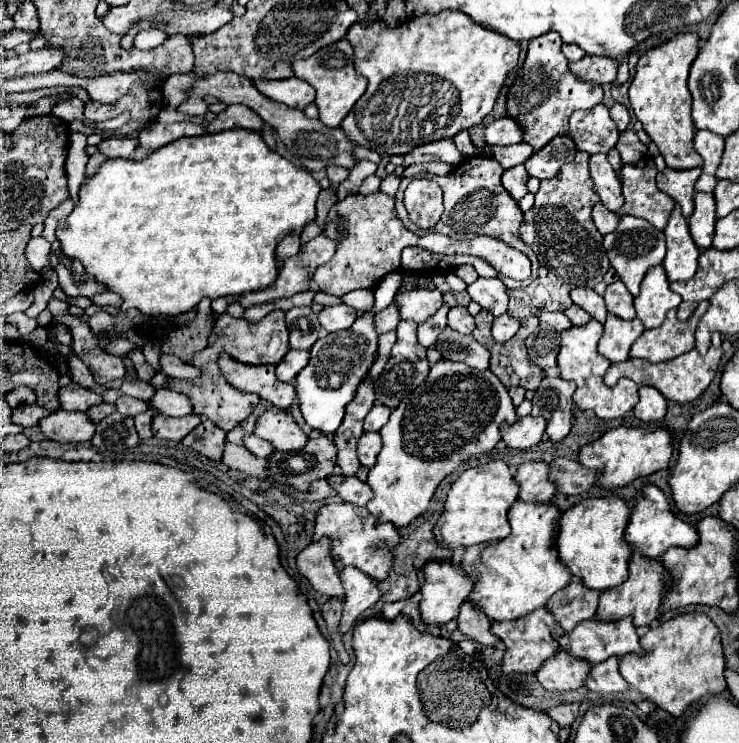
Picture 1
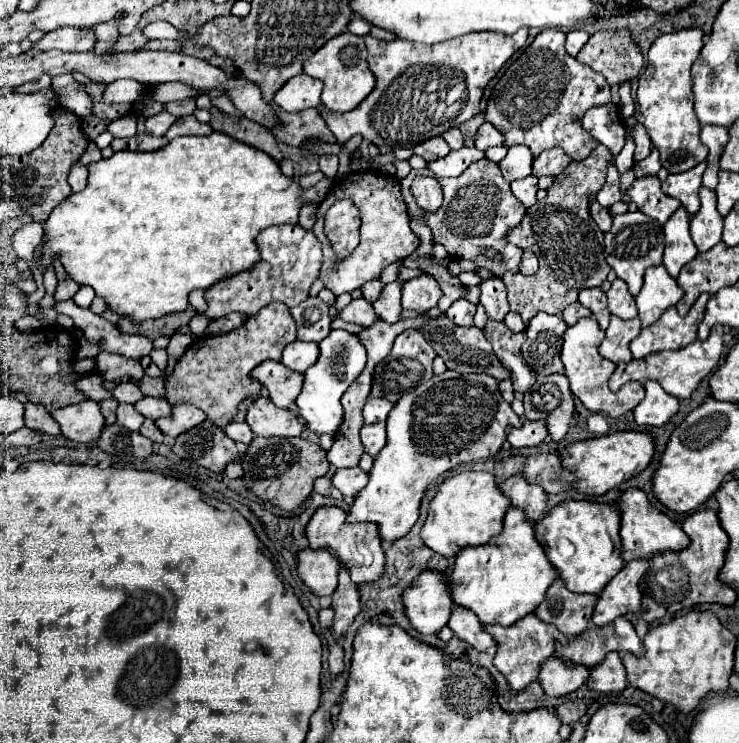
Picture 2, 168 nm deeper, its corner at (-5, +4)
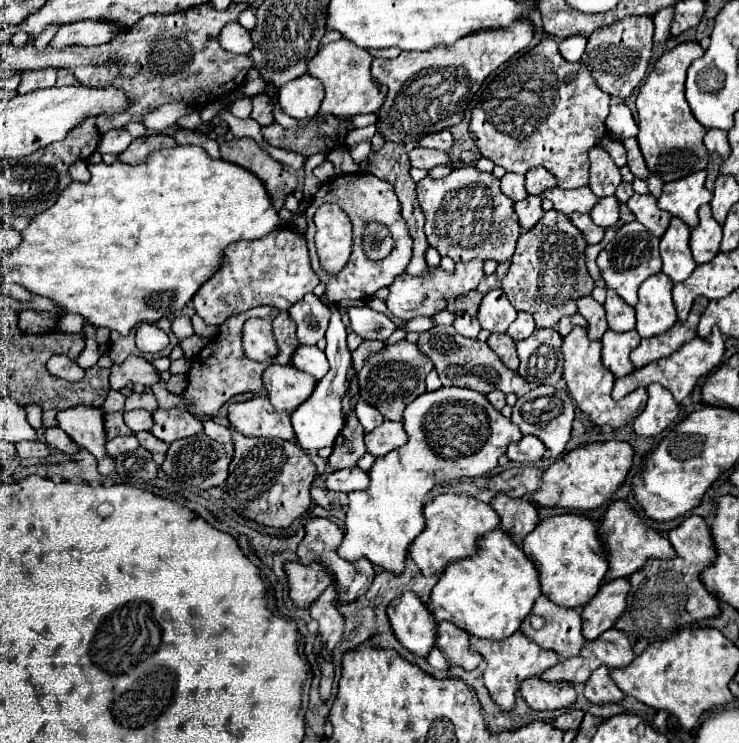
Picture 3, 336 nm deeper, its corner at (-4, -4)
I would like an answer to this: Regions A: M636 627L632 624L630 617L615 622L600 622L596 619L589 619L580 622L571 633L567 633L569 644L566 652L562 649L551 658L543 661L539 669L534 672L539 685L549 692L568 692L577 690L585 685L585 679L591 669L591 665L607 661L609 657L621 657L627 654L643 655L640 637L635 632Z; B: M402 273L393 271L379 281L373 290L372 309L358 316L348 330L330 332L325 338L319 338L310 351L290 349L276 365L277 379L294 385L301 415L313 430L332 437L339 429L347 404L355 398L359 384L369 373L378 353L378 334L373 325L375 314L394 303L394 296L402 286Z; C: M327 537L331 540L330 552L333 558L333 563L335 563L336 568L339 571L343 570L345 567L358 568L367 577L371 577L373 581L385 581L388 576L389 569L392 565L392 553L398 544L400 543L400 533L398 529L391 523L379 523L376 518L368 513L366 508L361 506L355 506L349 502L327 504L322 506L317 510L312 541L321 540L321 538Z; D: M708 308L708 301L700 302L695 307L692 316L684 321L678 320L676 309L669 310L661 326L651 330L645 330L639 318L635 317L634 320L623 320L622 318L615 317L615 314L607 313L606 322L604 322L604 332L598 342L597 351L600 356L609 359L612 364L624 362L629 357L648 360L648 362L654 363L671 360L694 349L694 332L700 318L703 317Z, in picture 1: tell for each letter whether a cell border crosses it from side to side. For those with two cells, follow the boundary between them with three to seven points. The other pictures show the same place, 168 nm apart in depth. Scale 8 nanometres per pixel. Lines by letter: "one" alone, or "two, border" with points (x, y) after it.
A: two, border (565, 652), (585, 660), (590, 665)
B: two, border (310, 351), (308, 361), (296, 374), (293, 383)
C: one
D: two, border (645, 330), (630, 346), (629, 356)

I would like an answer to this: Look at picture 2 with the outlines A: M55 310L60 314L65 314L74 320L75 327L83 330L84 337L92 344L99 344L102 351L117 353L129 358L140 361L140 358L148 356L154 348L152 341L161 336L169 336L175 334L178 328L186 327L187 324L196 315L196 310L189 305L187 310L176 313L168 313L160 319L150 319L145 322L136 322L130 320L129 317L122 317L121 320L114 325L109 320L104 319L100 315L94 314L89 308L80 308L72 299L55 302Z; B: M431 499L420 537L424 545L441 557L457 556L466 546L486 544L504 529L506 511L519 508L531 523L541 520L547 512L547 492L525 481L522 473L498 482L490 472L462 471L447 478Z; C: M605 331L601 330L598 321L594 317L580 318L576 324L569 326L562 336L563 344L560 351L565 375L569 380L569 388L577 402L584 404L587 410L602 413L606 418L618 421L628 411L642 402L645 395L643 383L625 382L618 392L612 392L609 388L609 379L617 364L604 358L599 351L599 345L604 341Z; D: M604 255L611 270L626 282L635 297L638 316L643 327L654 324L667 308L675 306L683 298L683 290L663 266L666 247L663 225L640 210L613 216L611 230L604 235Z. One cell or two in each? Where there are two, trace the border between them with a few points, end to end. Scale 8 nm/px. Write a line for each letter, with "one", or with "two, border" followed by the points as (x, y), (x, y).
A: two, border (116, 327), (125, 333), (145, 335), (151, 341)
B: two, border (498, 482), (500, 491), (508, 499), (512, 507)
C: one
D: two, border (662, 265), (650, 265), (644, 271), (641, 287), (635, 297)

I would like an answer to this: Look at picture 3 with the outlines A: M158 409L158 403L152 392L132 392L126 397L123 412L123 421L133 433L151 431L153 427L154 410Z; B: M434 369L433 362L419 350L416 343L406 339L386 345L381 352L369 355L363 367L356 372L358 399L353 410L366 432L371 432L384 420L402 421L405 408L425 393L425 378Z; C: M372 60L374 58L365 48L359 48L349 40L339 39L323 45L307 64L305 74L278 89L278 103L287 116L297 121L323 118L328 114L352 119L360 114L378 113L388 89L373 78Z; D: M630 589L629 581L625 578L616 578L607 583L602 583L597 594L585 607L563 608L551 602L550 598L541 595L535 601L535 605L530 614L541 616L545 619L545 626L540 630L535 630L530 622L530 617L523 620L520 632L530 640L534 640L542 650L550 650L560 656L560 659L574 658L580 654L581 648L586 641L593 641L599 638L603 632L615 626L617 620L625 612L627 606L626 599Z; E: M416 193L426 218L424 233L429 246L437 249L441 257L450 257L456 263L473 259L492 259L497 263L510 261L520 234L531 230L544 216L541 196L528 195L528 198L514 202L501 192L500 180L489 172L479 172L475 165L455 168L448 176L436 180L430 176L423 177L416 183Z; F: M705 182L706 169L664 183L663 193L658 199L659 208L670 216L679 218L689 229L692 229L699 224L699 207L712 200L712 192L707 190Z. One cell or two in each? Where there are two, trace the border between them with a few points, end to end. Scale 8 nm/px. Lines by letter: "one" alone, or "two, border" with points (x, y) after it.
A: two, border (124, 411), (142, 408), (151, 413)
B: two, border (358, 399), (360, 398), (373, 405), (386, 418)
C: two, border (305, 73), (316, 77), (323, 86), (324, 95), (319, 106), (319, 116)
D: two, border (582, 607), (581, 632), (585, 641)
E: two, border (514, 202), (515, 216), (518, 225), (523, 231)
F: one

